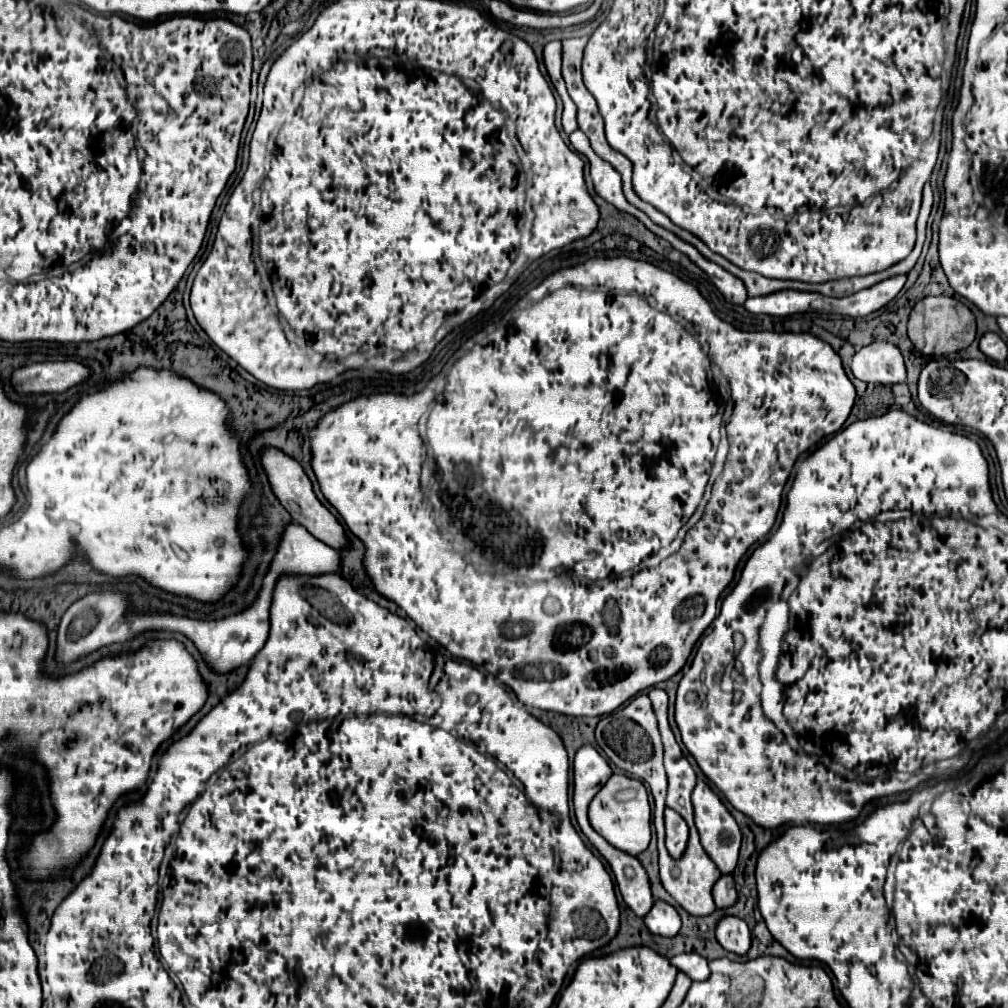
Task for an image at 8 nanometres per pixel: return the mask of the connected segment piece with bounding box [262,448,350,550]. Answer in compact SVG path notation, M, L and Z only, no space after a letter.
M266 448L266 450L262 452L262 466L264 466L266 474L268 474L268 480L270 480L270 484L272 484L274 494L278 496L278 500L282 502L282 506L292 514L292 518L296 518L294 522L302 524L314 538L326 542L326 544L328 544L330 548L334 548L334 550L344 550L344 548L350 546L342 524L340 524L340 522L336 520L336 516L316 498L316 494L314 494L314 490L312 490L310 478L306 476L306 472L302 470L302 466L300 466L294 458L286 456L286 454L284 454L282 450L278 450L278 448Z

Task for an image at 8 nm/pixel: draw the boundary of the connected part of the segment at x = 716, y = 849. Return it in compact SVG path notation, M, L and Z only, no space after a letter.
M700 780L692 792L692 804L694 804L694 820L696 820L696 828L700 832L700 844L706 850L706 854L712 858L712 862L718 866L718 870L722 874L732 874L738 862L738 850L740 850L740 842L742 842L742 834L740 828L734 820L734 816L728 812L728 808L724 806L724 802L720 800L720 796L704 782Z

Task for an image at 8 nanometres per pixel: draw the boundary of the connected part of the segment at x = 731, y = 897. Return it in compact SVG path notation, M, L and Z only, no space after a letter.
M720 876L720 880L714 884L714 902L718 908L730 908L736 904L738 894L734 888L734 878L732 876Z

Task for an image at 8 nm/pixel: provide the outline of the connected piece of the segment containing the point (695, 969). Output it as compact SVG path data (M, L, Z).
M680 954L678 958L672 958L670 964L684 972L692 982L702 982L710 976L708 962L698 954Z

